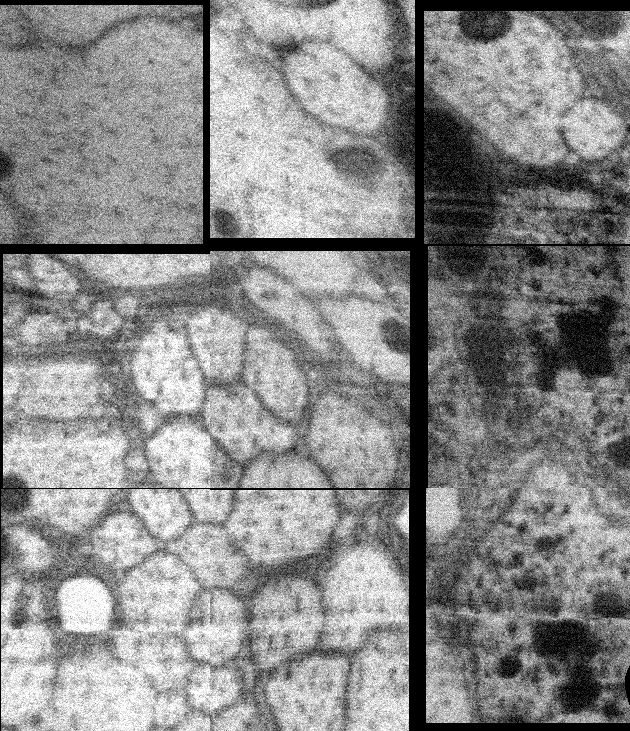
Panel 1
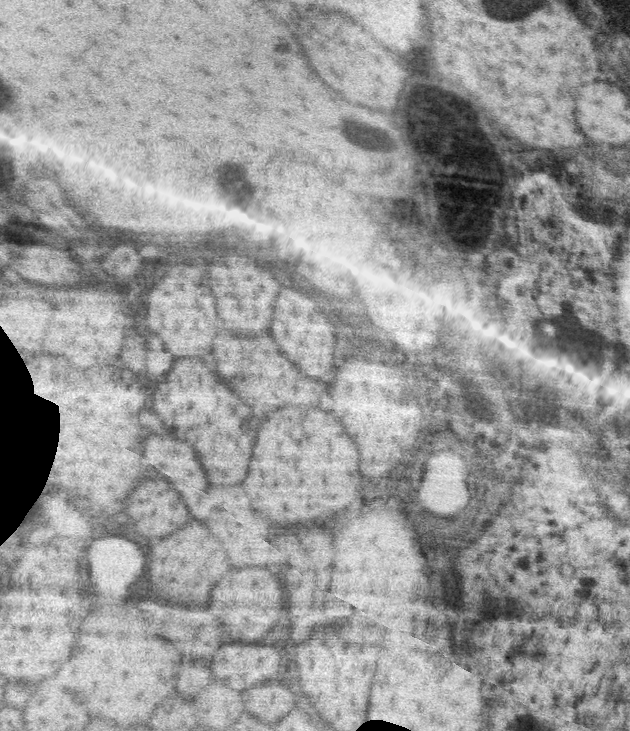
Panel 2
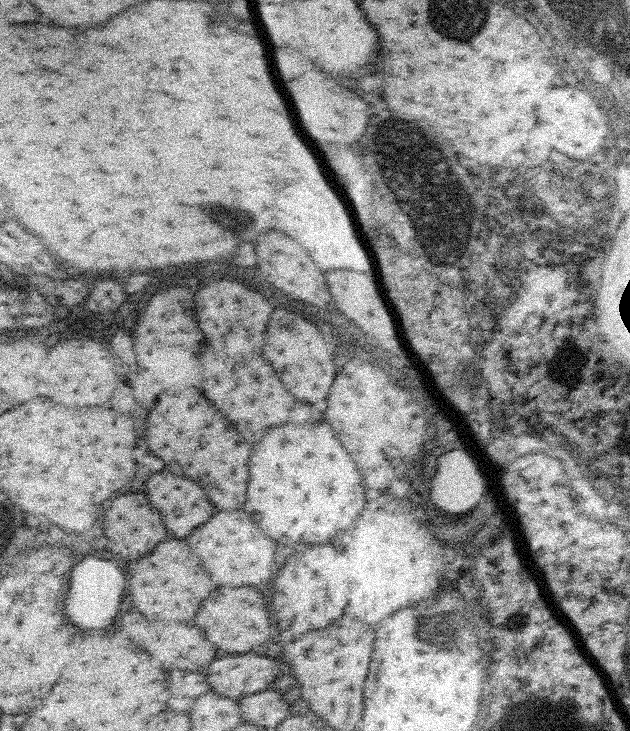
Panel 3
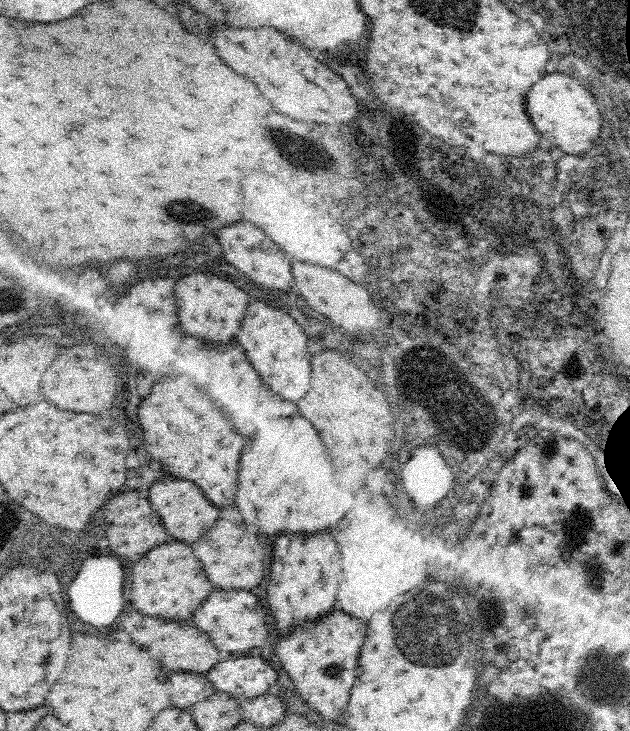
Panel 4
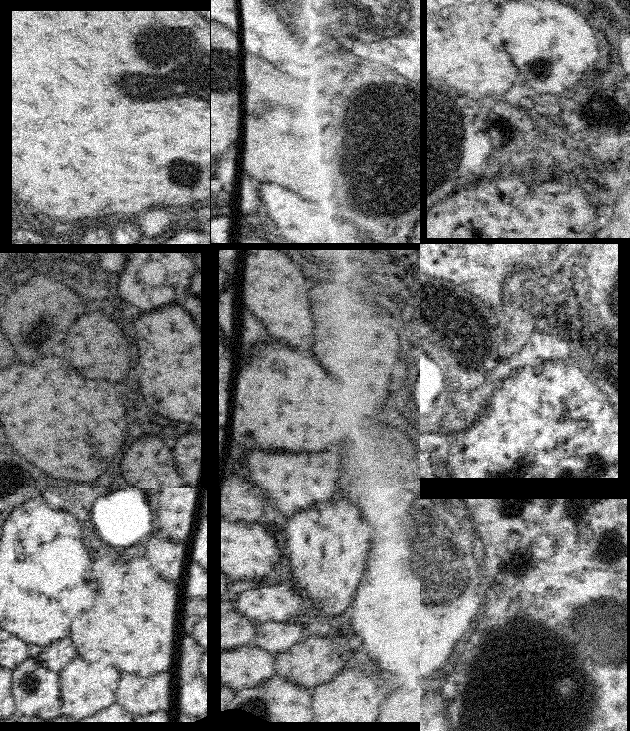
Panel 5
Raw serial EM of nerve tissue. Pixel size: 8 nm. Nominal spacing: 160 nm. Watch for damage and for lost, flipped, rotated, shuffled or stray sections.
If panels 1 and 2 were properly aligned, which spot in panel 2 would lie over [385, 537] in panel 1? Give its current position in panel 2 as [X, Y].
[401, 520]

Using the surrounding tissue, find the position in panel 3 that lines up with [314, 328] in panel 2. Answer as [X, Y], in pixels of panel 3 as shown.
[307, 345]

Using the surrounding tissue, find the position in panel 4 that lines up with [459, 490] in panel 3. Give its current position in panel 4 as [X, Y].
[431, 497]

